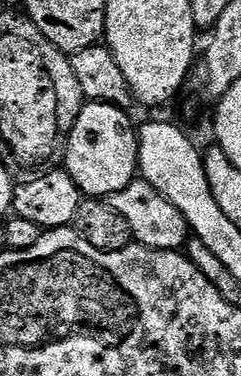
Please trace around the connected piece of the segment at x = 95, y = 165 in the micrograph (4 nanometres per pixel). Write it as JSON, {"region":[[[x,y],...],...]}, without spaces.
{"region":[[[87,101],[76,116],[70,139],[66,141],[64,169],[76,180],[83,195],[99,200],[128,188],[138,169],[138,130],[136,122],[120,106],[107,102]]]}

